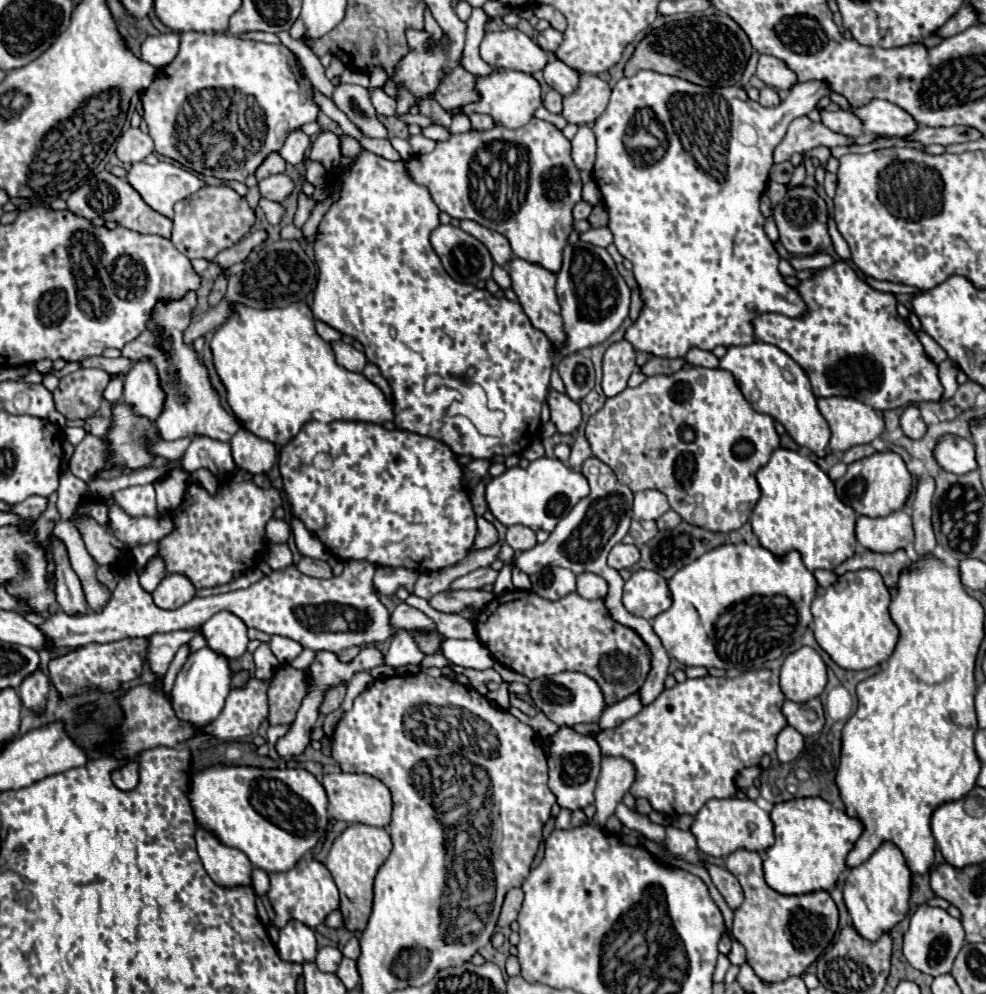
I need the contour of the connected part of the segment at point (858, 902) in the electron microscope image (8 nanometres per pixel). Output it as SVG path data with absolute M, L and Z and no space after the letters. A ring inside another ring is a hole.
M883 842L867 862L849 870L843 896L851 922L861 936L867 940L877 940L877 936L889 932L909 910L911 870L901 850L893 842Z

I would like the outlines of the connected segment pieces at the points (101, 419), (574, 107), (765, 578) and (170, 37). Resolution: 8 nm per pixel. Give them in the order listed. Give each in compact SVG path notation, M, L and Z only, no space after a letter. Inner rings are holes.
M93 416L87 422L91 424L91 434L95 434L95 436L103 436L107 430L113 428L113 420L105 418L105 416Z
M580 82L573 94L563 98L561 114L571 124L591 124L607 108L610 95L610 91L581 91Z
M745 542L717 546L705 556L687 564L669 580L673 604L669 610L653 620L653 630L661 638L669 656L679 660L683 666L713 666L713 668L761 668L765 660L779 658L793 642L801 640L813 614L809 610L817 596L817 580L811 570L805 568L801 554L791 550L783 556L769 552L763 546L749 546Z
M175 32L149 36L141 46L141 58L155 68L163 68L165 64L169 64L177 56L177 52L179 52L179 34Z

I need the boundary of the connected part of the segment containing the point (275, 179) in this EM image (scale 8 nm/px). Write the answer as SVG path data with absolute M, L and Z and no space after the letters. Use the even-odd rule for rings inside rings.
M287 174L269 176L259 182L261 196L273 202L283 202L289 194L293 194L293 190L295 190L295 182Z

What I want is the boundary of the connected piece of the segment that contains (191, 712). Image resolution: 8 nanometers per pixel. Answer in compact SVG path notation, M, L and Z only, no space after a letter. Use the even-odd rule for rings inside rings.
M201 648L189 654L187 662L177 674L177 680L171 692L171 704L173 704L175 716L181 722L191 724L193 728L205 728L221 714L225 700L229 696L229 684L231 684L231 670L229 670L229 662L223 656L217 656L209 648Z

